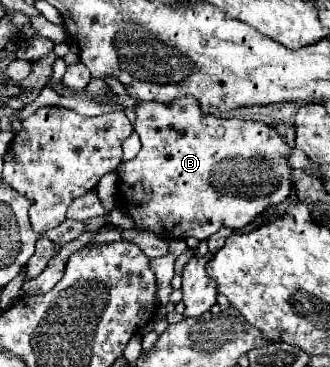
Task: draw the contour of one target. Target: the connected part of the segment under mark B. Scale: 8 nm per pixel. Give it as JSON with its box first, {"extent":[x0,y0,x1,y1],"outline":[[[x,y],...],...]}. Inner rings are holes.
{"extent":[117,96,293,240],"outline":[[[193,96],[173,102],[137,102],[133,128],[141,138],[139,154],[121,164],[117,170],[117,190],[121,210],[131,216],[137,230],[153,232],[163,240],[181,240],[193,236],[205,240],[219,228],[243,228],[253,222],[265,208],[281,204],[293,188],[293,168],[287,164],[293,152],[283,136],[265,122],[251,122],[239,118],[217,118],[205,114]]]}

